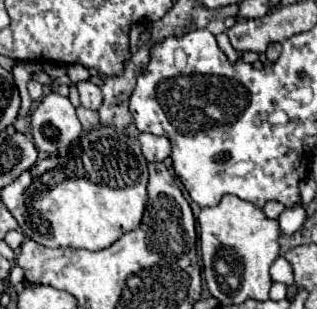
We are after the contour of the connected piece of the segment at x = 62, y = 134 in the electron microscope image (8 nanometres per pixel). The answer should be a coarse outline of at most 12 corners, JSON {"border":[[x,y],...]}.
{"border":[[47,94],[31,114],[37,150],[57,154],[81,134],[75,106]]}

